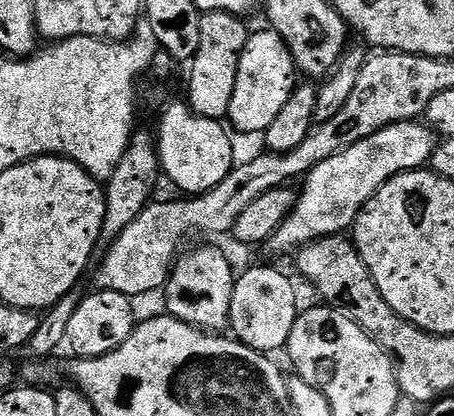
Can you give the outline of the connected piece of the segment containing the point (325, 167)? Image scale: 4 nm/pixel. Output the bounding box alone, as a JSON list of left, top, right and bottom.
[267,120,435,254]

